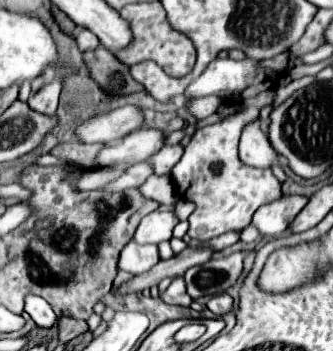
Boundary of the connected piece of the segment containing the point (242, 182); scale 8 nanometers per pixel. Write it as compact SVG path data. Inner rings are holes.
M268 90L258 98L246 100L246 110L226 118L224 122L204 126L194 132L192 140L184 148L180 162L172 168L172 180L178 188L178 196L196 204L190 214L188 236L200 242L216 238L230 230L242 230L250 224L254 210L282 198L282 182L270 170L254 170L238 158L238 142L242 130L258 118L262 106L272 104L276 90Z

